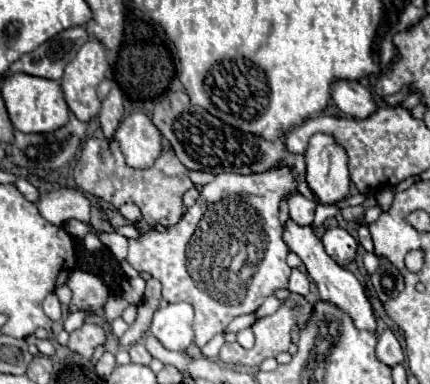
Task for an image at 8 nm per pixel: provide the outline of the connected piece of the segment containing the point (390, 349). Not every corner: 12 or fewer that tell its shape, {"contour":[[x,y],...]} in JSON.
{"contour":[[392,330],[378,336],[376,356],[388,366],[404,362],[404,350]]}

